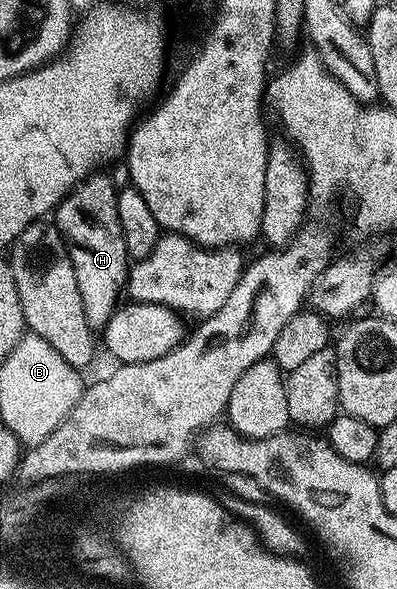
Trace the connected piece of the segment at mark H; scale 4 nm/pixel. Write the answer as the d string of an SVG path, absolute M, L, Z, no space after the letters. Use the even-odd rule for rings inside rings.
M96 171L90 177L86 177L80 185L74 185L63 198L61 204L53 210L53 223L59 228L64 241L67 242L67 250L73 263L73 271L77 275L77 287L81 291L81 304L85 306L85 319L92 330L102 330L107 320L115 314L120 304L121 294L127 284L129 272L129 258L125 247L125 235L121 231L121 218L117 216L117 195L119 189L109 178L106 172Z

